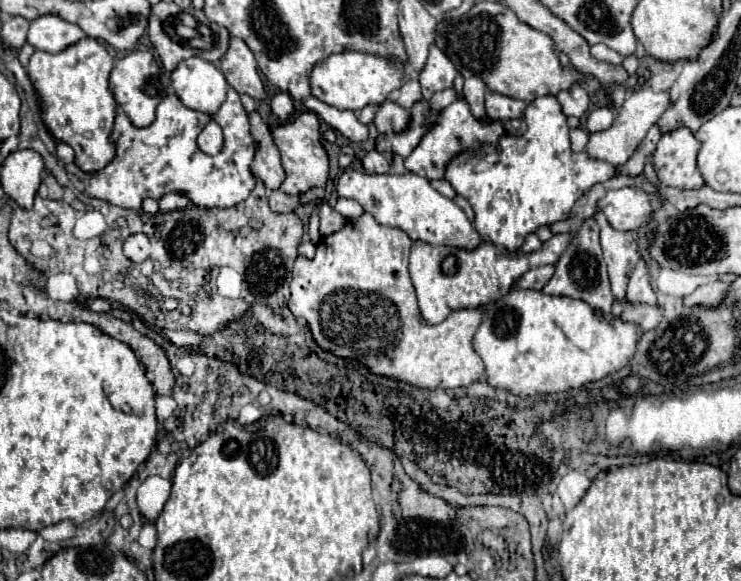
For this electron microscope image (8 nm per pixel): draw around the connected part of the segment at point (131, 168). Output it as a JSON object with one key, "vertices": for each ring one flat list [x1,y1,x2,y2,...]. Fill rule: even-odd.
{"vertices":[[229,86,227,100,215,114,203,114,191,108,185,108,175,94,165,96,157,106,157,118,147,128,135,128,127,114,117,108,115,124,111,132,111,142,115,144,115,158,97,172,83,172,75,164,75,152,69,144,53,138,57,148,57,158,63,162,65,170,77,176,85,184,85,192,91,198,107,200,115,206,141,210,143,198,155,198,175,192,185,194,195,206,201,208,229,208,235,206,251,194,255,186,255,176,249,170,253,162,253,138,249,132,249,120,241,104,239,94],[215,120,223,130,223,148,219,154,209,156,199,150,197,136,207,122]]}

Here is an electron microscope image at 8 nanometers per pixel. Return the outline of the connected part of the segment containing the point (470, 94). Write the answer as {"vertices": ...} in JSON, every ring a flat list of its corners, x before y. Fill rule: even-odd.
{"vertices":[[471,76,465,79,462,95,470,105,472,114,479,120,485,120,482,121,484,123,491,120,487,116,484,106,486,93,487,87,480,76]]}

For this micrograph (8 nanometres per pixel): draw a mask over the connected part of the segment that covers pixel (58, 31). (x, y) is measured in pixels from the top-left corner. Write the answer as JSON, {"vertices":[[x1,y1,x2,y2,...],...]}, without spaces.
{"vertices":[[45,14,31,20,27,44,31,44,37,50,59,52,81,38,85,38,85,34,83,30,79,30,79,26,59,18,57,14]]}

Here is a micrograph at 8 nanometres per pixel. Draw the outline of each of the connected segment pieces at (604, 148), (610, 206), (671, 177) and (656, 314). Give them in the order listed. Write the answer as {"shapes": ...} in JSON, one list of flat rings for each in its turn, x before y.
{"shapes":[[[641,88,639,92,633,92,625,98,625,104,619,108,617,118,613,120,613,126,605,132,597,132,597,134,589,134,589,144,587,144,587,154,591,158,597,160,605,160,611,162,613,166,623,166,631,154,635,152,635,148,639,146,639,142,647,136,649,128,661,118,661,114,671,106,671,98,669,92,653,92,651,88]],[[629,186,607,192,597,206,615,230,639,230,651,220,653,212,661,208,661,200,655,194]],[[687,126,665,132,653,152,653,166,659,176,659,186,701,188,703,178,697,170,697,152,701,142]],[[627,304,623,310,623,320,625,322,635,322,641,326,641,332,653,330,661,318,663,318,663,310,659,310,659,306,643,306,643,304]]]}

